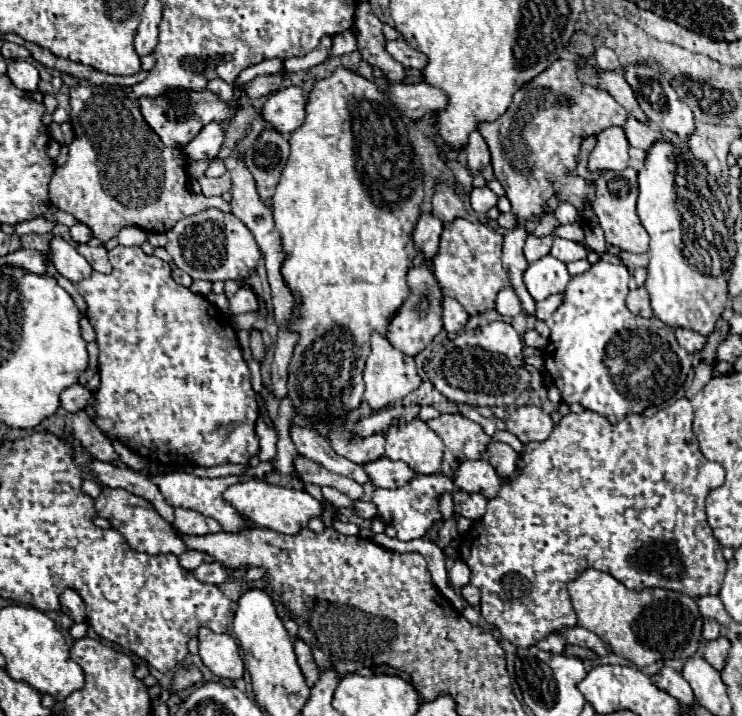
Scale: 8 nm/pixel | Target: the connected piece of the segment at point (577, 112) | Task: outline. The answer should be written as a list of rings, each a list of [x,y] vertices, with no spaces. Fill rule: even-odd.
[[[555,60],[547,70],[517,90],[511,108],[503,116],[479,124],[479,132],[491,150],[495,178],[505,188],[513,214],[523,222],[533,220],[543,214],[547,200],[555,194],[571,202],[577,210],[583,208],[585,198],[593,200],[595,186],[569,174],[577,164],[579,144],[583,138],[599,134],[609,126],[623,126],[625,118],[625,108],[617,104],[611,94],[591,86],[587,88],[577,80],[577,66],[571,60]],[[549,94],[559,94],[559,100],[549,104]],[[511,130],[517,130],[517,136],[511,136]],[[513,140],[517,146],[505,146],[513,144]]]

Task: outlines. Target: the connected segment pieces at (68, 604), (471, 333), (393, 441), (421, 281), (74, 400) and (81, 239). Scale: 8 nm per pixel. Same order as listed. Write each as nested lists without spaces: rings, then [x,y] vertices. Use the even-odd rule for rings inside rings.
[[[65,590],[61,594],[61,610],[73,618],[73,622],[85,622],[85,604],[75,590]]]
[[[491,322],[477,330],[465,330],[455,340],[449,340],[431,360],[427,366],[427,376],[431,378],[433,386],[447,396],[455,404],[469,404],[469,406],[509,406],[513,404],[521,392],[529,386],[529,372],[521,368],[523,362],[523,342],[521,336],[513,330],[507,322]]]
[[[393,420],[385,432],[385,456],[405,462],[415,474],[435,474],[443,458],[443,440],[421,420]]]
[[[425,264],[421,266],[411,266],[407,272],[407,284],[409,284],[409,296],[403,302],[403,306],[393,314],[387,326],[387,340],[407,356],[415,356],[421,352],[443,328],[441,320],[441,302],[443,302],[443,292],[441,286],[433,274],[433,270]]]
[[[73,384],[73,388],[67,388],[63,394],[61,394],[61,404],[65,404],[65,410],[71,410],[71,412],[77,412],[77,410],[83,410],[87,400],[89,400],[91,392],[79,384]]]
[[[77,224],[71,228],[71,238],[77,244],[85,244],[89,240],[89,236],[91,236],[91,230],[85,224]]]

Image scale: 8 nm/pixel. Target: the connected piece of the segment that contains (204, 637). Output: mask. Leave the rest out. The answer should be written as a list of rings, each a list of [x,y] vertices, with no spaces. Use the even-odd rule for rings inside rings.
[[[199,628],[199,656],[203,664],[219,678],[237,680],[243,676],[243,660],[239,646],[229,634],[215,634],[209,628]]]

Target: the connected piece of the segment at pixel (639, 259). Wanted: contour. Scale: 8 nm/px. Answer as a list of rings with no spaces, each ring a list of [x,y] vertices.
[[[621,252],[619,258],[623,260],[623,264],[629,268],[629,270],[635,270],[639,266],[647,266],[649,264],[649,258],[647,254],[633,254],[633,252]]]

